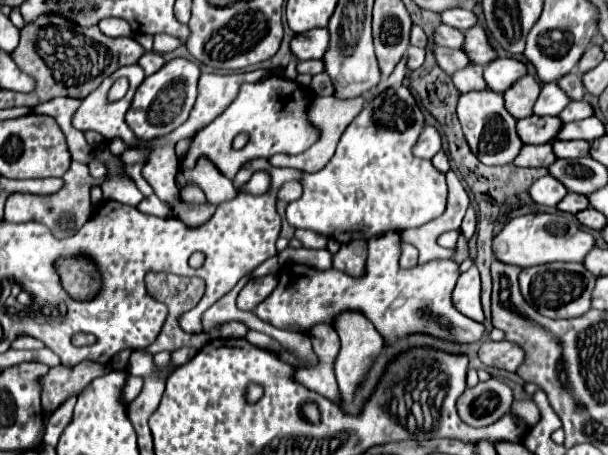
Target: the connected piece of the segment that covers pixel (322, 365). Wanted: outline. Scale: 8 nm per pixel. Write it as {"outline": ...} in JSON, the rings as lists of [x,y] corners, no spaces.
{"outline":[[[324,341],[324,343],[320,343],[320,359],[318,359],[316,367],[298,369],[294,373],[294,377],[300,385],[322,393],[336,403],[340,403],[340,391],[336,387],[336,377],[334,377],[334,359],[336,359],[338,351],[340,351],[338,345],[334,345],[332,341]]]}

